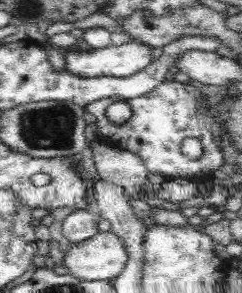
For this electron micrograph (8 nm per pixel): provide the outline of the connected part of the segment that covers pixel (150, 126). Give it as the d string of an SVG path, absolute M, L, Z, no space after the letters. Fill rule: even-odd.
M169 79L158 84L144 96L127 99L132 116L124 124L116 125L106 118L106 108L118 99L95 100L83 110L96 116L98 140L102 144L138 155L144 161L148 173L162 175L166 180L183 178L200 183L214 180L213 172L223 164L223 152L216 145L208 129L209 125L205 118L208 108L201 102L203 98L204 94L199 88ZM184 138L196 138L202 142L204 146L202 158L190 160L180 152L180 142Z

